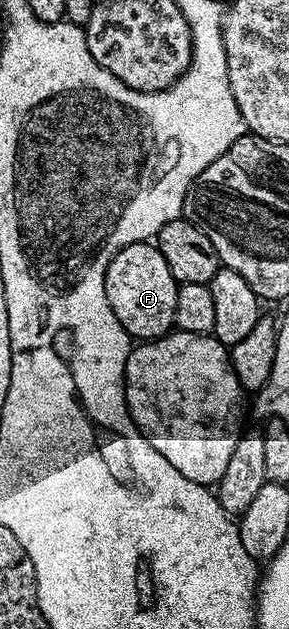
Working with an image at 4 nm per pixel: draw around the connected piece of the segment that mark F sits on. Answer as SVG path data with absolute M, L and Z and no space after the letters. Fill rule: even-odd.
M137 241L123 249L114 256L112 263L108 263L108 269L104 275L104 291L108 295L108 303L120 319L124 331L131 338L142 341L152 341L155 337L164 337L175 328L174 312L178 306L177 279L168 271L168 263L164 263L164 255L160 255L157 244Z

